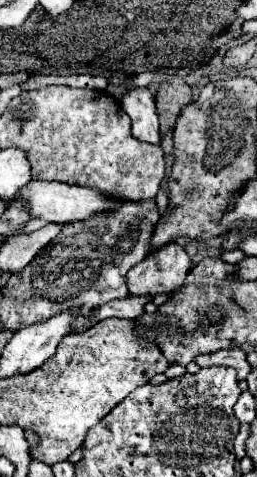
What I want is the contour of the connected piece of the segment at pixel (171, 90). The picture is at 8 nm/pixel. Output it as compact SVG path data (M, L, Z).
M169 78L159 88L157 94L157 110L159 110L159 120L161 120L161 138L175 128L175 122L185 106L193 102L193 92L191 88L181 80L181 78Z

